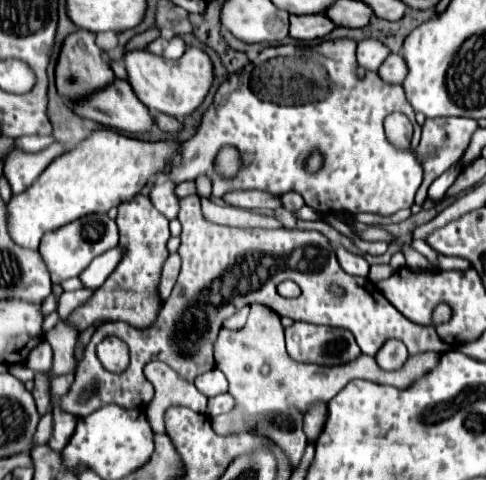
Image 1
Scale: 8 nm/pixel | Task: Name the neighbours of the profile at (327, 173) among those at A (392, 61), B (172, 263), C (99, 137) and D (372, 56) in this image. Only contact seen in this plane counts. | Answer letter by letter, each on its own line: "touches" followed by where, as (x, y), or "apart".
A: touches (386, 81)
B: apart
C: touches (172, 159)
D: touches (359, 64)

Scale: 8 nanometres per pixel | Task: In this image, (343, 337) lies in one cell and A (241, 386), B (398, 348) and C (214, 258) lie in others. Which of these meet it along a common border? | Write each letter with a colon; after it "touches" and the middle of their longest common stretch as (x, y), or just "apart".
A: touches (314, 364)
B: apart
C: touches (335, 327)

